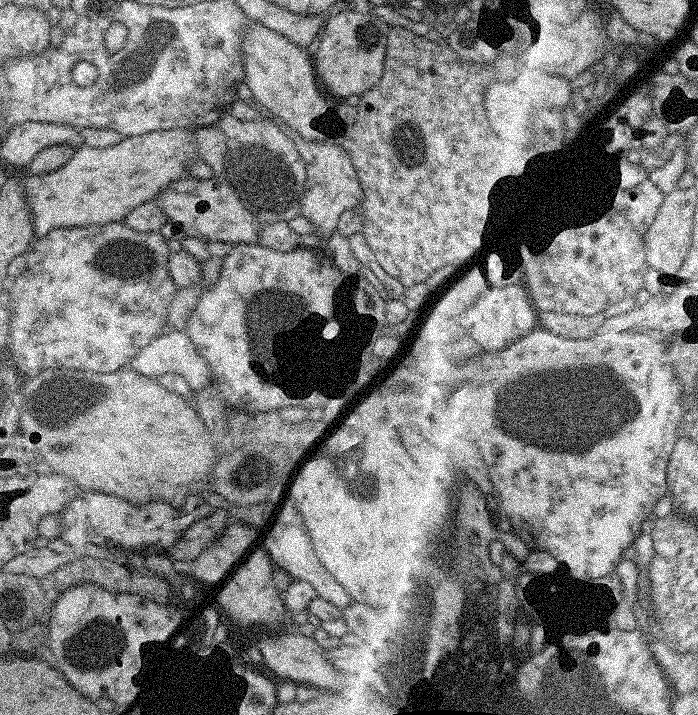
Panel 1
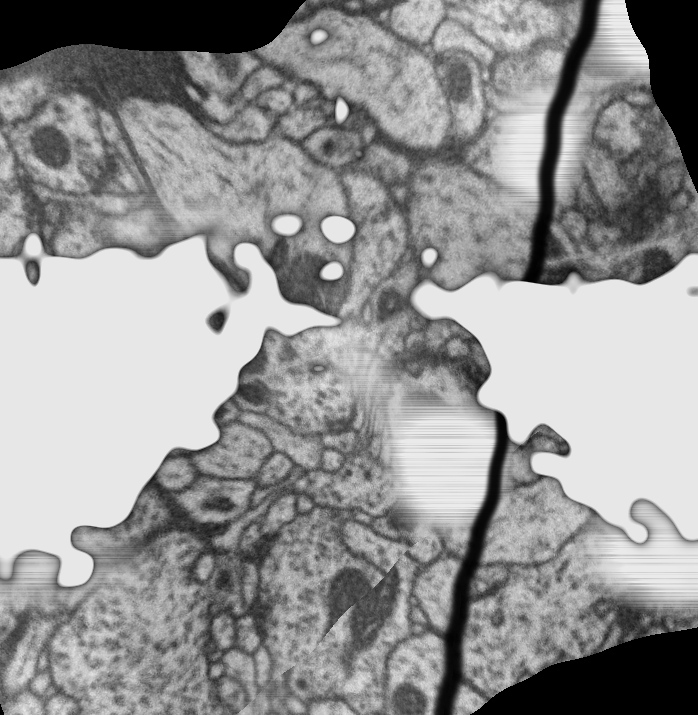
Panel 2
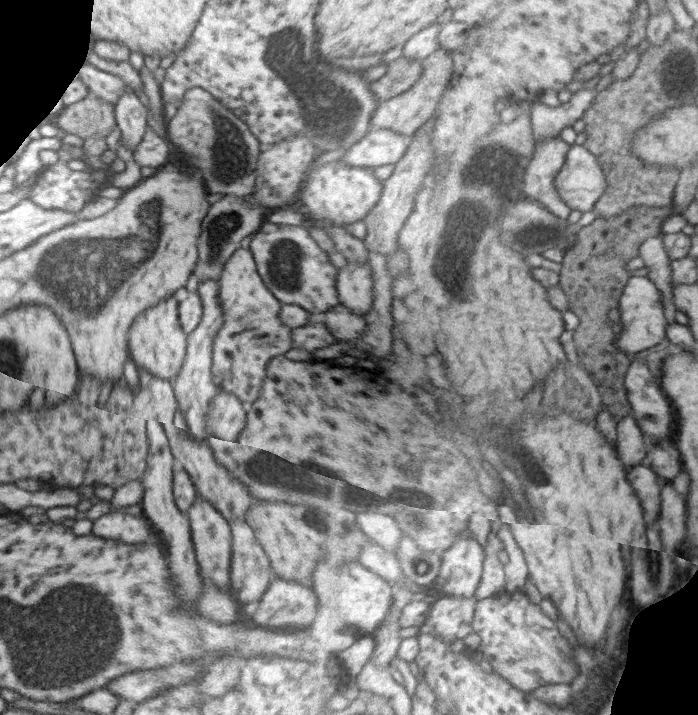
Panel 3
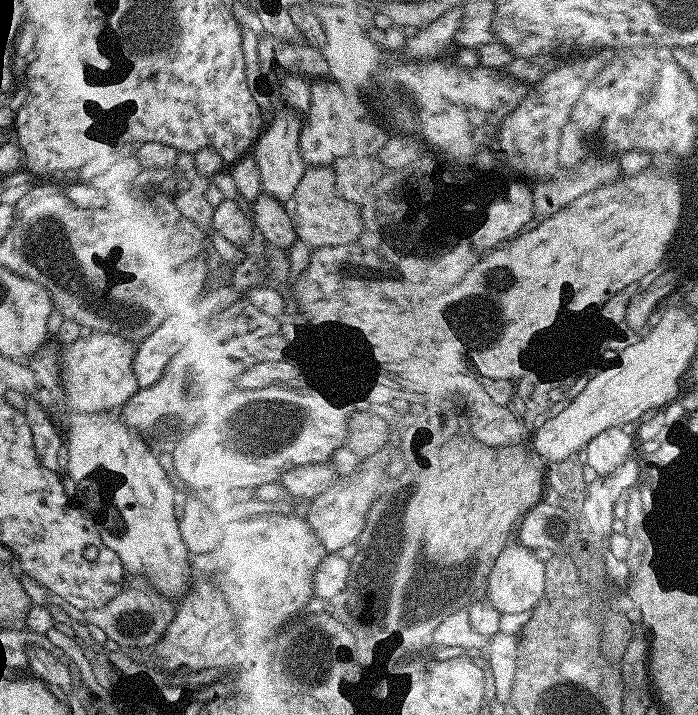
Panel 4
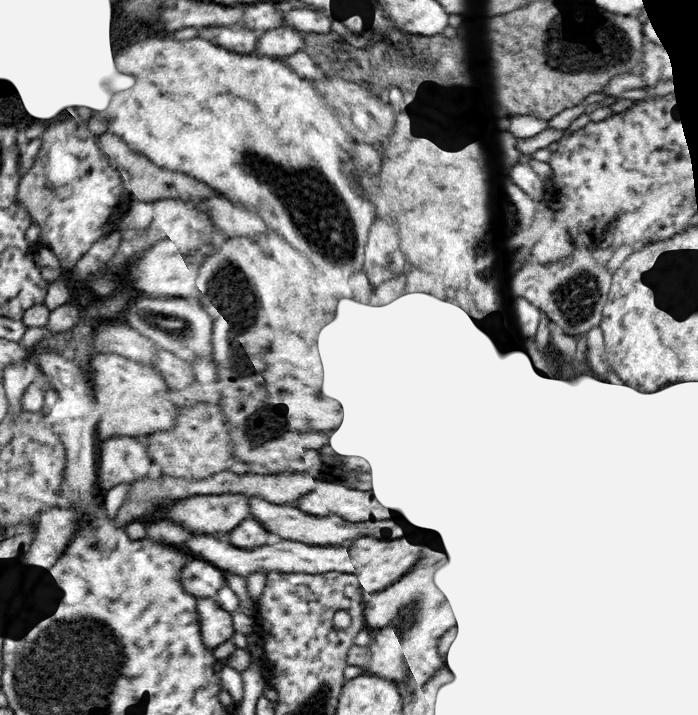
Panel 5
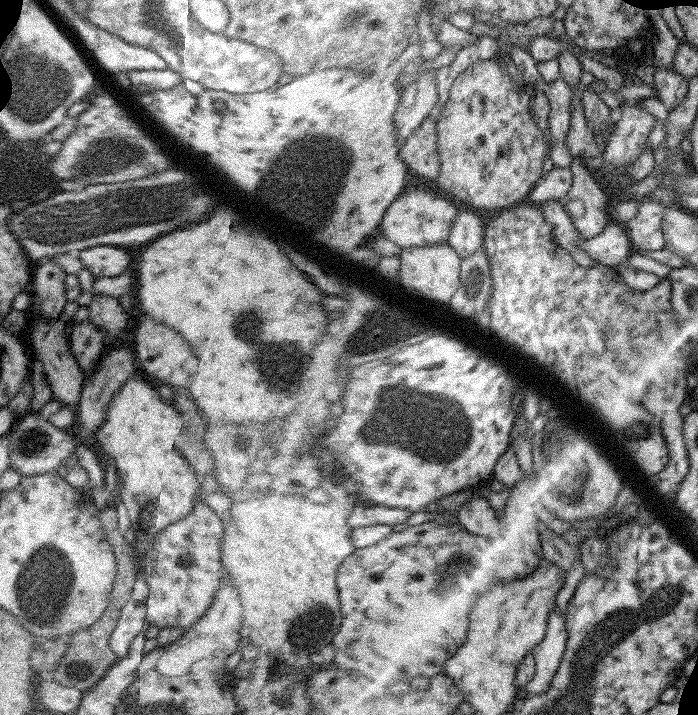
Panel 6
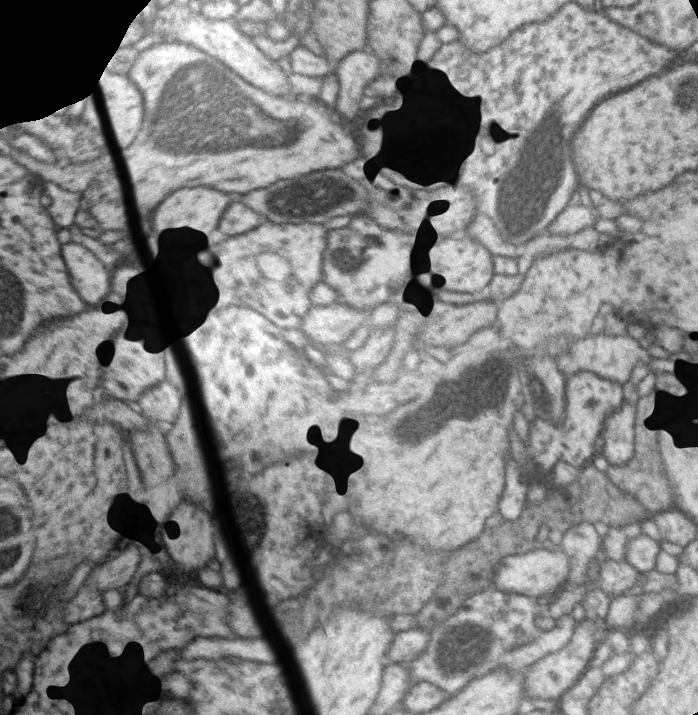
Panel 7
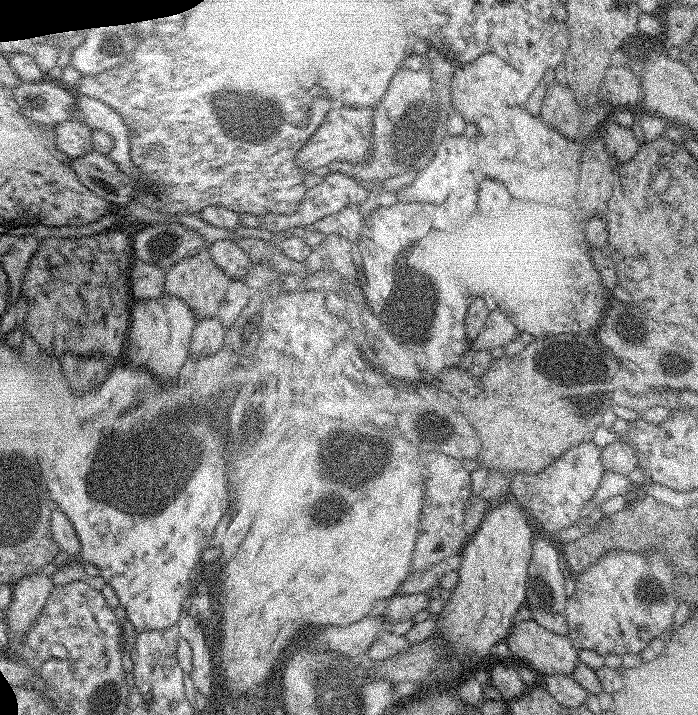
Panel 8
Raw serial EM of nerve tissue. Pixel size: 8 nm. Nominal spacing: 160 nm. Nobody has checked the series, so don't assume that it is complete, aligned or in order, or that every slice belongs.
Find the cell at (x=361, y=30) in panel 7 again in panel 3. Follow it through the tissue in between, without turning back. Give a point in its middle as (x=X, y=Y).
(x=93, y=117)

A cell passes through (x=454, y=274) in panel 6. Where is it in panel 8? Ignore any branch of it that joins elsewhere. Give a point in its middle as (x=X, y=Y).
(x=195, y=277)

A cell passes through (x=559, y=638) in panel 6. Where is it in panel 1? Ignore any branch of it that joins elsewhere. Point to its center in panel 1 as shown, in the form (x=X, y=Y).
(x=24, y=141)

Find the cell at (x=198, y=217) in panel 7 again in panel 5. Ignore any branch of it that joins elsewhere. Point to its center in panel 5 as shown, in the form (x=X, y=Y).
(x=378, y=566)

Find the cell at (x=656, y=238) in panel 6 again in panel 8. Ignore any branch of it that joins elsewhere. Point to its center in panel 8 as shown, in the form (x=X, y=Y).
(x=73, y=143)

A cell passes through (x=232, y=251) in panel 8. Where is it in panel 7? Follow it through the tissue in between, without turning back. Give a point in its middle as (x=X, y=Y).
(x=138, y=356)

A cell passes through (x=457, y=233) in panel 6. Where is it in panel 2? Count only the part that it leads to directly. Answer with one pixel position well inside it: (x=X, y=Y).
(x=175, y=474)

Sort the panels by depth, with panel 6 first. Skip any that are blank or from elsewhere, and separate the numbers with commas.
6, 1, 8, 2, 4, 5, 3, 7

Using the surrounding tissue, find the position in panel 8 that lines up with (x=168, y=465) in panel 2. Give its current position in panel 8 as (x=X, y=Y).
(x=140, y=309)

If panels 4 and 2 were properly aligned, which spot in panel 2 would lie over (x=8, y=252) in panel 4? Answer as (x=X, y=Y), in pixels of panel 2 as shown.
(x=358, y=700)

